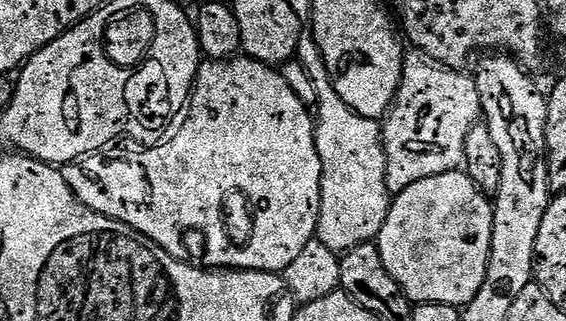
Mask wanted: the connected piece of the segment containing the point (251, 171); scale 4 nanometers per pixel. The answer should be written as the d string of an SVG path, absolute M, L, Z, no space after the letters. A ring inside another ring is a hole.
M235 55L225 61L203 60L198 66L197 73L194 74L194 89L190 93L188 108L185 110L184 118L186 122L173 130L174 137L167 136L161 143L151 144L143 153L132 153L129 157L120 157L115 167L112 162L104 161L96 166L94 173L89 173L82 163L71 163L61 166L62 178L72 187L72 191L77 195L78 201L84 203L92 211L96 211L105 217L116 219L128 227L132 227L140 235L144 235L150 241L154 241L168 255L181 258L182 253L182 232L191 229L194 233L202 236L202 245L206 248L207 266L218 271L233 271L235 269L247 269L248 271L260 271L261 273L285 274L286 268L292 263L303 260L306 248L310 241L315 240L318 232L318 216L320 215L320 183L322 182L322 168L320 167L320 155L316 151L316 139L314 138L315 118L311 110L297 98L295 91L285 83L279 70L272 65L265 65L263 61L257 61L245 55ZM222 189L239 189L244 196L250 200L250 209L254 212L254 226L250 229L250 238L246 245L233 245L230 242L230 233L226 230L226 225L222 222Z

